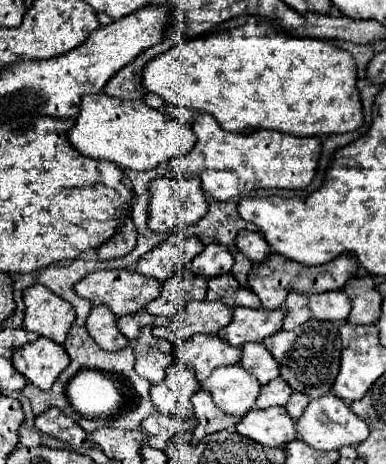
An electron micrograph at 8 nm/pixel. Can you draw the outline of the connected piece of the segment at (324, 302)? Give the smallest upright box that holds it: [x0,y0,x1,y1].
[309,292,351,320]

